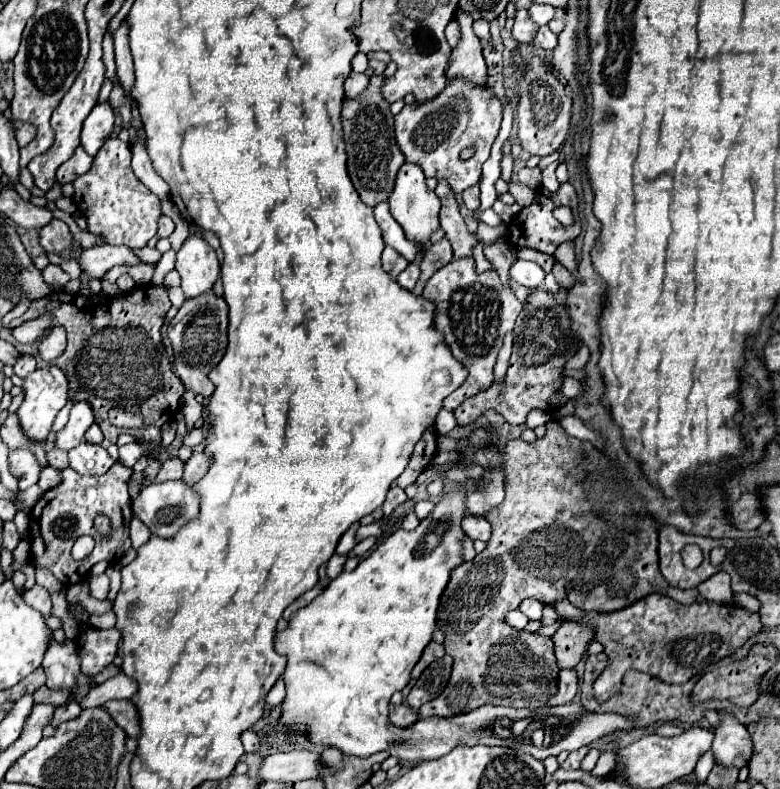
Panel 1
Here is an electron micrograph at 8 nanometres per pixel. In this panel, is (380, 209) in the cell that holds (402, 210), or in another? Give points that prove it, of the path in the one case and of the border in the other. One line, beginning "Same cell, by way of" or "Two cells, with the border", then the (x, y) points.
Two cells, with the border (388, 201), (393, 218), (401, 225), (405, 236), (420, 248), (421, 253)

